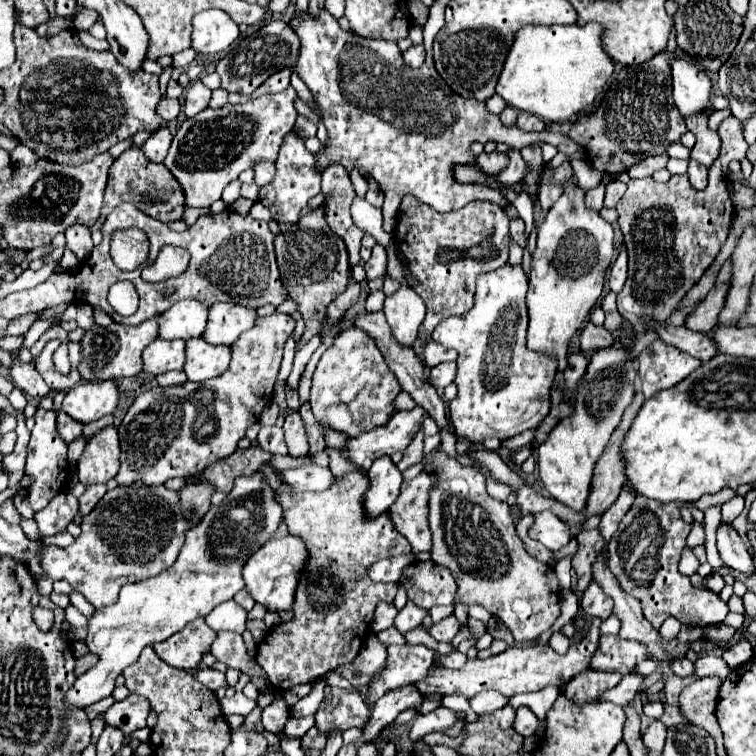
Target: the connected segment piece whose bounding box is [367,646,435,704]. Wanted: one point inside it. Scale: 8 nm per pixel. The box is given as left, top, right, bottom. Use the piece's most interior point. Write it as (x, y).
(405, 664)

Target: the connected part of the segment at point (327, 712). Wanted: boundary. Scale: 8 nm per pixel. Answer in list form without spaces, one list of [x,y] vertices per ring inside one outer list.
[[[331,688],[331,694],[327,694],[315,714],[315,726],[321,734],[329,736],[331,732],[339,730],[345,732],[349,728],[361,728],[369,720],[371,710],[365,706],[363,696],[359,690],[341,690]]]

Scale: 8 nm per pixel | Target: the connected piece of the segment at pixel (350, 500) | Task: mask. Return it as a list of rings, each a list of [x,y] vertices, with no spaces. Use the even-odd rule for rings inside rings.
[[[349,472],[349,474],[343,474],[343,478],[335,478],[335,482],[323,492],[297,492],[281,486],[275,494],[275,500],[283,508],[283,522],[287,524],[289,534],[299,536],[305,542],[305,548],[309,554],[309,560],[301,570],[299,584],[295,588],[295,602],[291,608],[293,620],[299,624],[285,622],[275,626],[273,630],[267,632],[267,636],[257,646],[255,660],[261,666],[269,684],[277,690],[281,688],[285,692],[297,684],[315,682],[323,678],[327,672],[331,672],[333,668],[353,662],[361,650],[363,640],[369,636],[375,606],[379,602],[393,602],[396,596],[397,584],[375,583],[369,578],[367,570],[377,560],[391,558],[397,554],[407,554],[409,542],[405,542],[405,538],[401,538],[397,530],[393,530],[393,524],[389,522],[387,512],[373,520],[365,518],[365,510],[361,502],[367,486],[369,482],[363,474]]]

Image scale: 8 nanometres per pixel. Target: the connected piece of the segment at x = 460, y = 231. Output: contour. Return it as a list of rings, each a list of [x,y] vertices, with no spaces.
[[[403,198],[393,238],[407,266],[411,266],[411,274],[421,282],[415,288],[427,306],[425,324],[419,332],[421,340],[427,340],[427,334],[431,334],[441,320],[471,310],[475,304],[477,274],[497,270],[509,260],[509,218],[503,208],[493,202],[477,200],[461,210],[441,214],[431,206],[419,204],[415,198]]]

